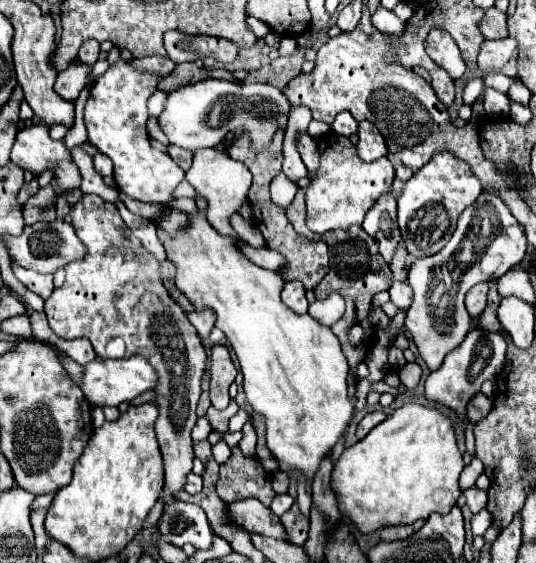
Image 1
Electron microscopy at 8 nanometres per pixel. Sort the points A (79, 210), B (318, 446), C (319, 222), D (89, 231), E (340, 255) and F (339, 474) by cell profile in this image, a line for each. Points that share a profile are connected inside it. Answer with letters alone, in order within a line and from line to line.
A D
B
C
E
F

